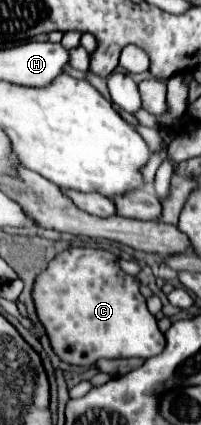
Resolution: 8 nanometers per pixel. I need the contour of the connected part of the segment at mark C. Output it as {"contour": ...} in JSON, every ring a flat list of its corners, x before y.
{"contour":[[72,247,36,277,34,303,54,351,72,365,94,365,100,357,154,357,164,351,166,339,140,295,140,281,116,265,117,257,102,249]]}

